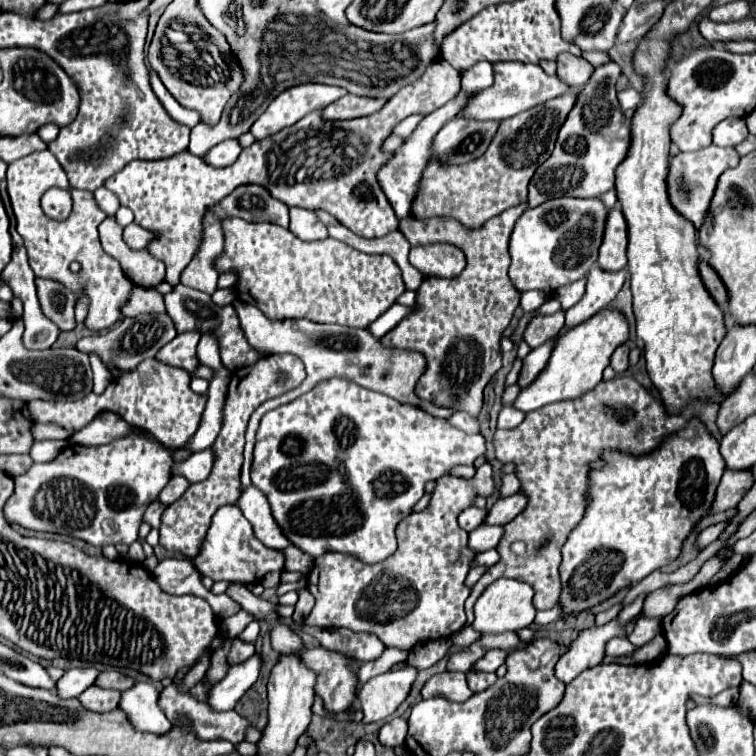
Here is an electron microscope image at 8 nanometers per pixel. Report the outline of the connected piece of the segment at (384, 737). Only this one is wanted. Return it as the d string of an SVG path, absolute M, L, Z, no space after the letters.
M397 717L381 727L379 743L383 747L397 747L405 743L405 735L407 735L407 721L403 717Z

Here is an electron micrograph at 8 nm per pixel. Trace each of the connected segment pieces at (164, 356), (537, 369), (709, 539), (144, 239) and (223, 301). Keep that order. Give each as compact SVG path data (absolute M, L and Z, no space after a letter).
M187 331L177 335L171 343L167 343L159 353L157 359L161 359L167 365L175 365L181 369L187 369L189 373L193 373L201 363L197 359L197 343L199 343L201 333L199 331Z
M549 339L549 341L545 341L541 347L533 349L533 351L523 359L523 369L521 369L521 375L519 375L519 381L517 381L521 387L531 385L531 383L537 379L537 375L545 369L545 365L547 365L547 361L549 361L549 357L551 357L553 345L555 345L555 341Z
M711 525L711 527L705 527L705 529L699 533L699 537L697 537L699 549L707 547L709 543L713 543L713 539L717 539L717 529L713 529L713 525Z
M131 223L131 225L127 225L125 231L123 231L123 239L125 239L125 243L127 243L131 249L145 249L145 247L149 245L149 241L155 239L155 235L149 233L147 229L139 227L137 223Z
M217 289L217 291L213 293L213 301L215 301L215 305L219 305L219 307L233 303L235 299L237 299L237 291L235 291L235 289Z

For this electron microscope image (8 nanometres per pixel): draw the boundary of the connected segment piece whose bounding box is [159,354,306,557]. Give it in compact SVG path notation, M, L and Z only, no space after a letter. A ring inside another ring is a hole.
M291 354L271 355L260 358L255 365L243 367L233 373L229 393L227 393L227 407L225 407L225 419L223 429L213 445L215 451L215 463L213 471L207 477L207 481L193 483L185 495L167 507L163 513L161 523L161 539L159 543L175 553L183 553L185 557L197 557L201 551L201 543L205 539L205 533L209 529L213 513L223 505L233 505L241 497L241 463L243 463L243 445L245 445L245 429L251 413L267 399L287 393L291 387L297 387L306 377L303 371L303 363L299 358ZM281 375L287 379L281 381Z

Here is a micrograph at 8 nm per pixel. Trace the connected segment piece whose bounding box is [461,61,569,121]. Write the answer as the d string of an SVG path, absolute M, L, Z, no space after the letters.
M497 63L493 65L495 69L495 83L493 87L473 95L467 103L467 107L463 109L461 117L467 117L467 119L483 119L483 121L489 121L489 119L507 119L507 117L513 117L517 113L523 113L535 105L541 105L549 99L555 99L563 93L569 91L569 85L563 83L557 75L547 75L539 65L533 65L533 63Z

